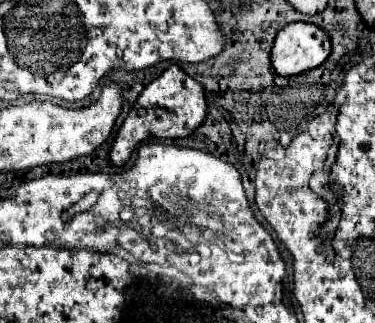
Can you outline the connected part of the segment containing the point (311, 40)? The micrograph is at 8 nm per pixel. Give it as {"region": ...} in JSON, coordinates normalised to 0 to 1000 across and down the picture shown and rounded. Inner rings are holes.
{"region":[[[768,71],[725,146],[725,207],[747,232],[800,232],[859,201],[880,170],[880,115],[837,71]]]}

